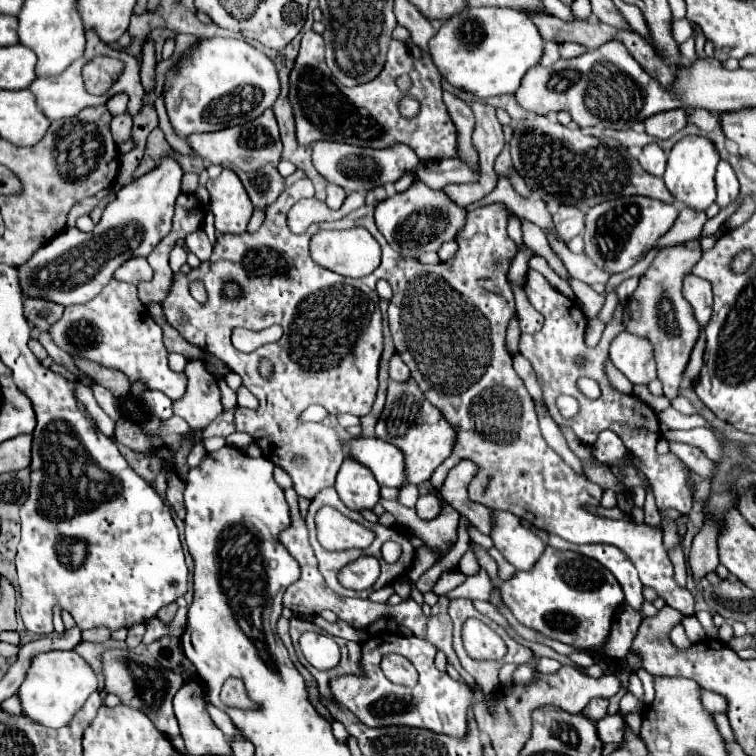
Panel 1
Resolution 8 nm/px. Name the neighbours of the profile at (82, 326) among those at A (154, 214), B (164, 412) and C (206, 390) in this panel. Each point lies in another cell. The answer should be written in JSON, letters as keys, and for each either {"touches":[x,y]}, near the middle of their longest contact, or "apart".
{"A":{"touches":[93,297]},"B":{"touches":[160,391]},"C":{"touches":[186,388]}}

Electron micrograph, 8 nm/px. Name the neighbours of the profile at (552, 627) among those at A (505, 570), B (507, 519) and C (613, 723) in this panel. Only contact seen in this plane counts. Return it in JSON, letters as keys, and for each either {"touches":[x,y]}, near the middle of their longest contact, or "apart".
{"A":{"touches":[509,578]},"B":{"touches":[536,562]},"C":"apart"}

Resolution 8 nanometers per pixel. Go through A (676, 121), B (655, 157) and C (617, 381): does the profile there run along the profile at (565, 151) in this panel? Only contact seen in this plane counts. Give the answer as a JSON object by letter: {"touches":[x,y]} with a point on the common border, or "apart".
{"A":"apart","B":{"touches":[647,171]},"C":"apart"}

